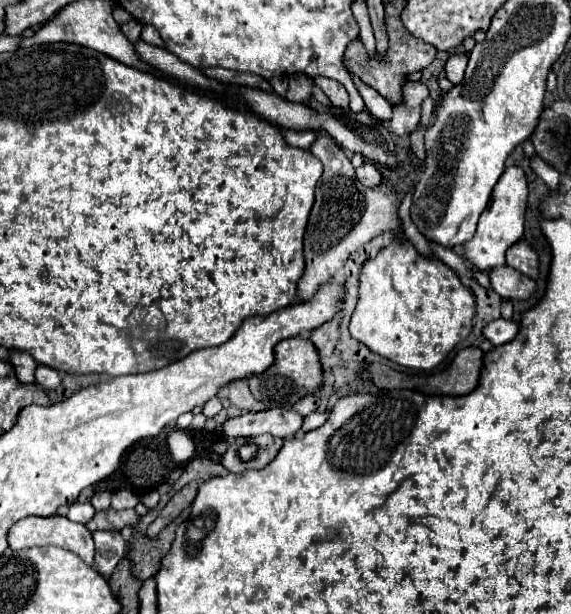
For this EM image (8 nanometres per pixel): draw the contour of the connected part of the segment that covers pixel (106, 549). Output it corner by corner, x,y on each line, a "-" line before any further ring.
95,531
95,567
101,575
109,577
117,563
127,555
127,541
119,531

